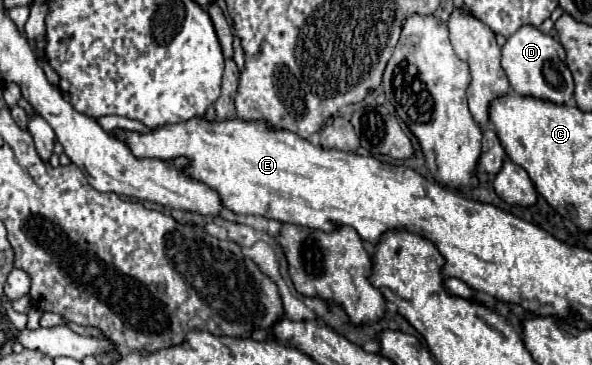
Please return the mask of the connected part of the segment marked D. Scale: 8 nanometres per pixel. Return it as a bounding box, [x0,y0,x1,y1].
[502,26,574,104]

